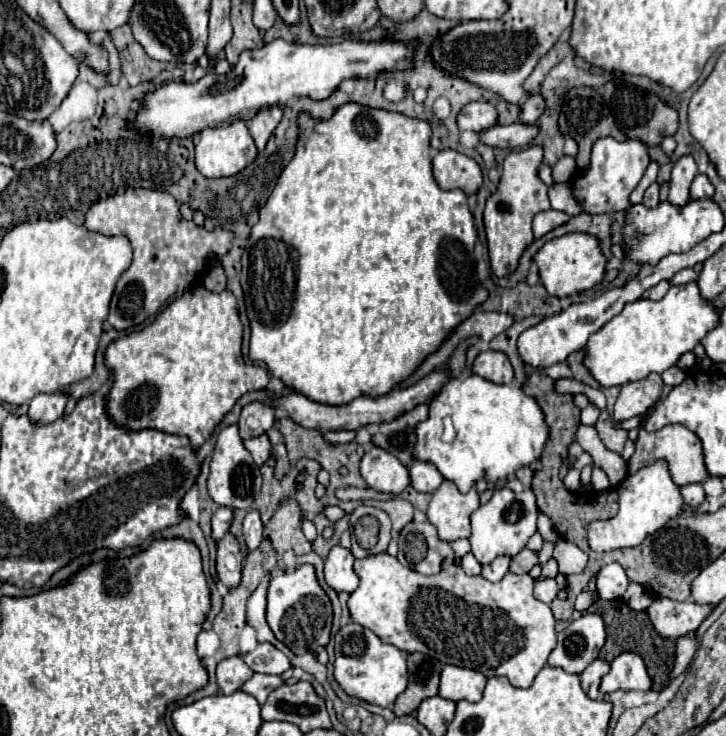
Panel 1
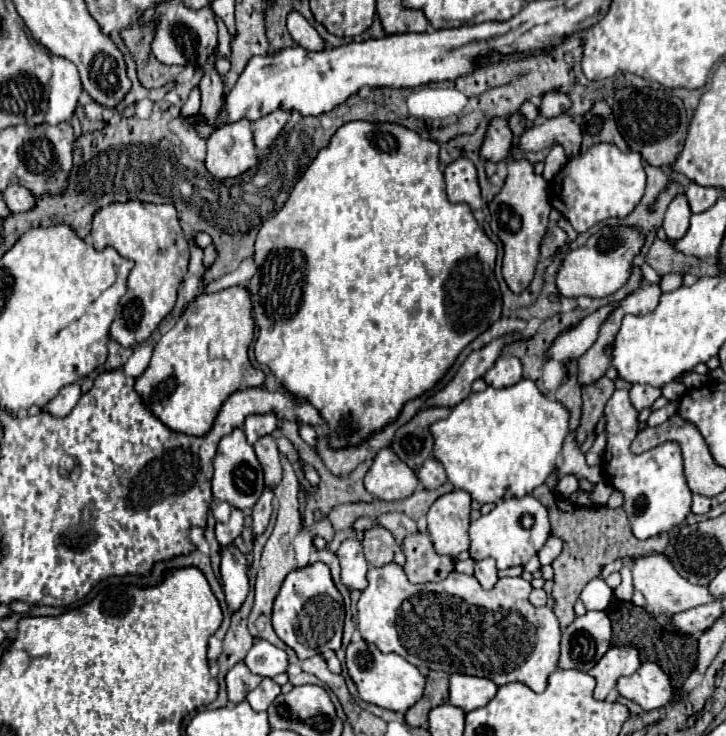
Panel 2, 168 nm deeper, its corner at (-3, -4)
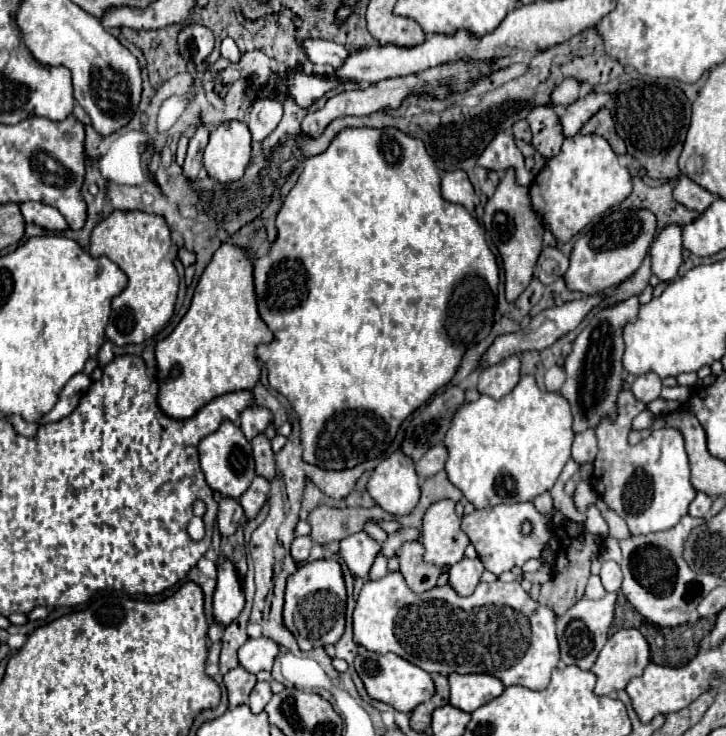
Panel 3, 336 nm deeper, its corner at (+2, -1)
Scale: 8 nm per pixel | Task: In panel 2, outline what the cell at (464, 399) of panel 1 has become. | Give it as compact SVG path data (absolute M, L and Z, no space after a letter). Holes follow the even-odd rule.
M520 380L510 388L486 388L484 392L472 392L466 400L456 404L448 418L432 424L434 458L444 464L448 482L454 488L466 490L472 500L486 504L498 504L506 498L524 498L534 488L542 486L546 478L556 470L556 460L562 450L562 442L570 432L570 414L564 404L548 400L532 380Z

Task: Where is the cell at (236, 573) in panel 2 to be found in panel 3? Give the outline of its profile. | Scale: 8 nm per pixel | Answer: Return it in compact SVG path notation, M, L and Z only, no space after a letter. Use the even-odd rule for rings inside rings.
M225 559L219 565L217 587L215 587L215 597L213 597L215 619L223 625L229 625L241 613L243 605L245 605L245 595L239 583L237 569L231 561Z

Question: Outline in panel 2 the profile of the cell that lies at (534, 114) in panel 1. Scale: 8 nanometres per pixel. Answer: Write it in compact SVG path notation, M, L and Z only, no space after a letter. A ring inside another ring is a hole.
M546 92L542 96L542 104L540 104L540 116L544 118L554 118L554 116L560 116L564 114L568 108L572 106L572 100L568 94L564 92Z

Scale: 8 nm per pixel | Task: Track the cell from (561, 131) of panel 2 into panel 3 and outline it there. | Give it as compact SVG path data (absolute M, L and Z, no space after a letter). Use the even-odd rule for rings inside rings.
M589 93L587 97L581 97L577 99L573 105L569 105L565 109L565 113L559 117L559 125L561 125L561 131L565 137L573 137L579 133L581 125L593 115L597 113L605 103L607 103L609 95L603 95L601 93L601 99L599 99L599 93Z

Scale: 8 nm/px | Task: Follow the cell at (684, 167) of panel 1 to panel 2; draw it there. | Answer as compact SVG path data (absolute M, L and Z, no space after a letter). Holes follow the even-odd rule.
M684 194L676 196L672 200L672 204L668 206L666 210L666 216L664 216L664 232L666 232L666 238L668 240L678 240L686 234L688 230L688 220L690 220L692 212L690 212L690 206L688 206L688 200Z

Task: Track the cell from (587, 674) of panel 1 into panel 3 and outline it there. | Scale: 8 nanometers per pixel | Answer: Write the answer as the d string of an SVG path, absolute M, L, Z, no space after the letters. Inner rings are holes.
M621 629L621 631L617 631L615 635L609 637L609 641L601 649L595 665L591 667L591 671L597 675L597 685L595 685L593 693L611 695L613 691L625 689L625 685L633 677L639 677L643 673L647 663L649 663L649 645L647 645L645 637L637 629Z

